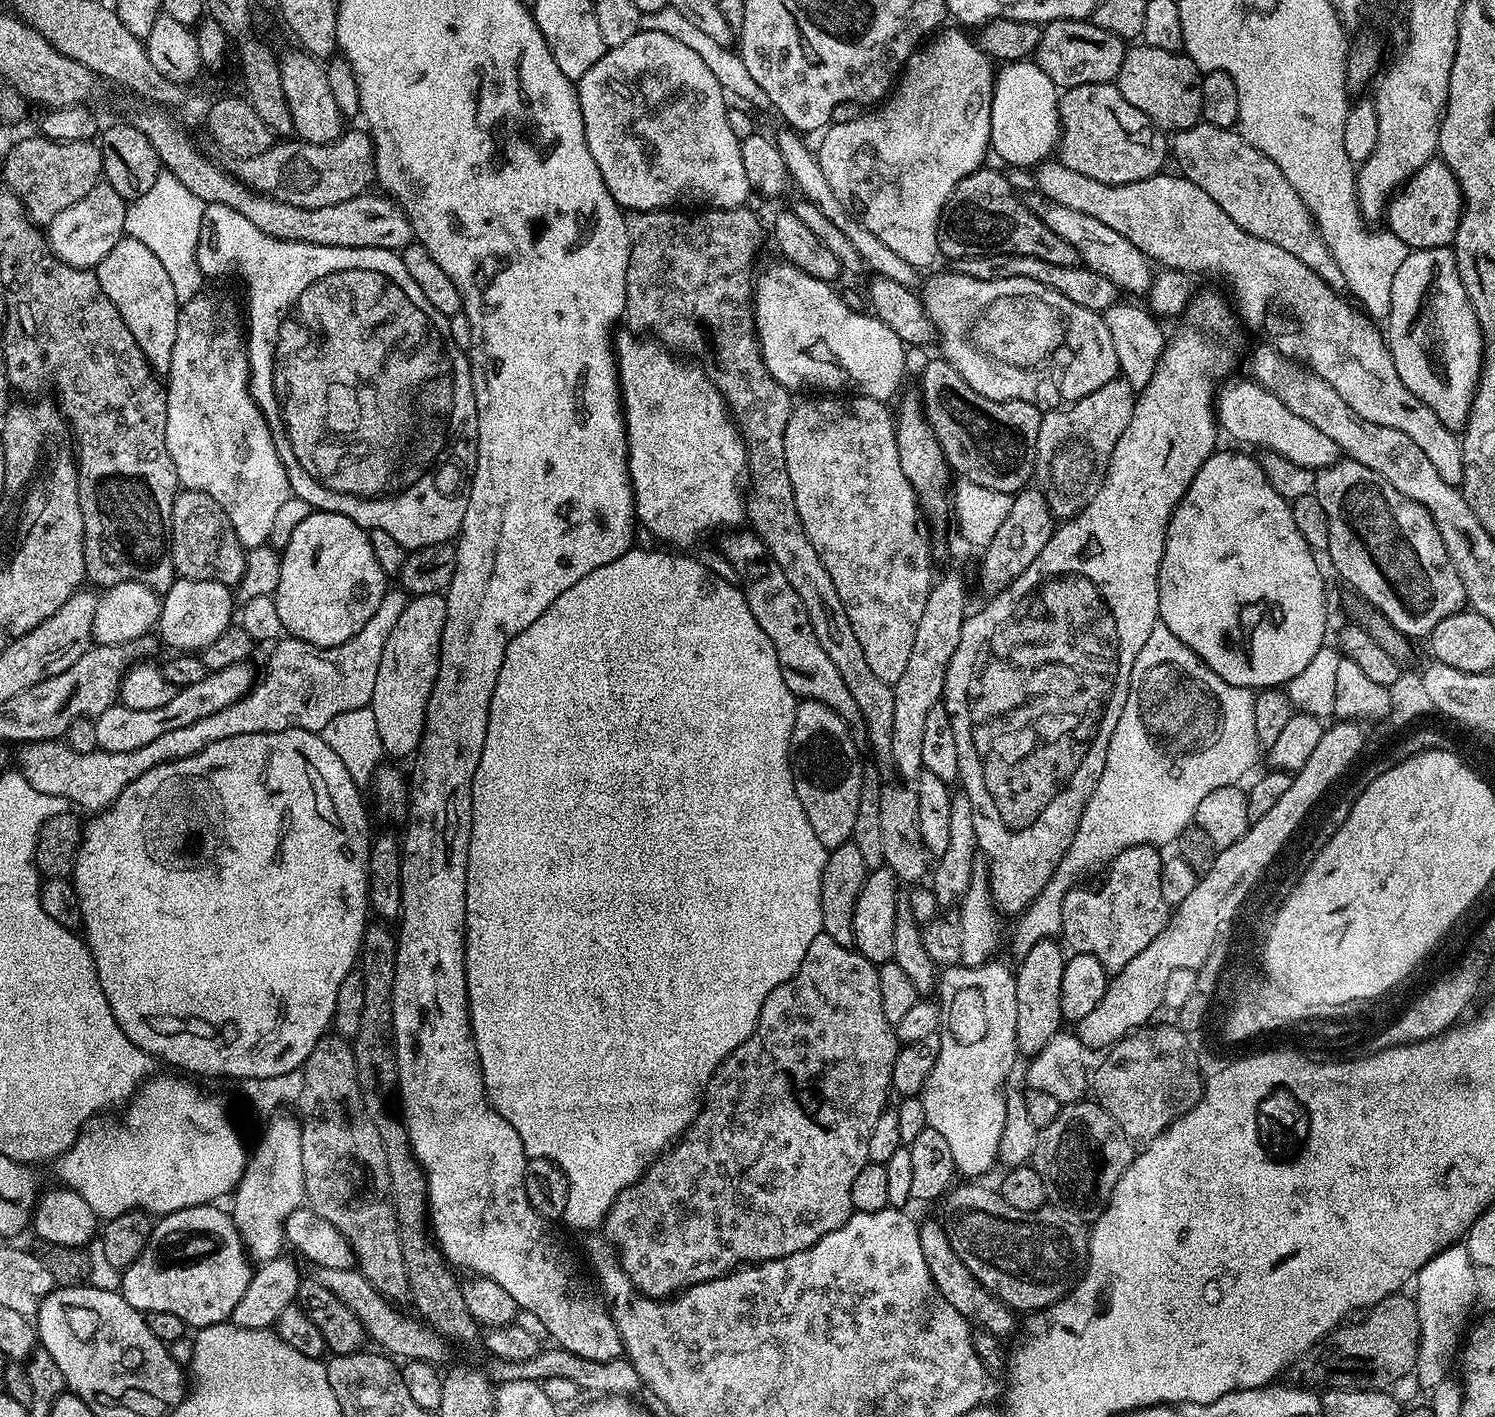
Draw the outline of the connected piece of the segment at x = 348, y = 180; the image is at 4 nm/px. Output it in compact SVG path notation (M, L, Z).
M345 131L334 142L307 144L299 138L288 138L273 143L262 154L251 156L235 165L234 175L247 188L272 196L278 202L290 202L290 206L317 208L334 206L338 202L363 196L368 187L376 184L376 159L372 137L367 131Z

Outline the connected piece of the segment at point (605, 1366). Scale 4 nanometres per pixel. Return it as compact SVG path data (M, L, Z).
M559 1346L541 1347L540 1352L534 1358L526 1358L522 1362L513 1360L491 1361L492 1365L487 1365L486 1371L490 1380L497 1385L506 1382L518 1382L519 1380L535 1380L543 1382L546 1378L570 1378L573 1382L578 1382L578 1386L588 1394L596 1396L627 1396L635 1397L636 1391L641 1391L642 1385L638 1378L638 1370L627 1358L611 1360L610 1362L593 1362L590 1358L582 1358L579 1354L570 1354L570 1350Z

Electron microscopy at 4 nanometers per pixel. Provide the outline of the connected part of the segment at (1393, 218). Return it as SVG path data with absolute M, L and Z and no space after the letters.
M1433 158L1425 162L1417 172L1388 201L1386 209L1387 231L1393 232L1409 250L1417 248L1446 248L1456 239L1460 211L1464 208L1464 198L1460 187L1443 160Z

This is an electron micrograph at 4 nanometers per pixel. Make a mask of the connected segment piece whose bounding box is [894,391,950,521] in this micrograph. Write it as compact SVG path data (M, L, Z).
M915 391L912 392L906 393L904 397L901 395L899 397L899 400L901 399L900 405L894 408L898 462L902 464L902 474L906 474L910 486L914 486L921 509L926 513L927 519L932 521L947 518L948 520L950 492L948 488L944 489L944 472L946 473L944 451L941 450L939 442L936 441L934 430L924 417L921 397Z

